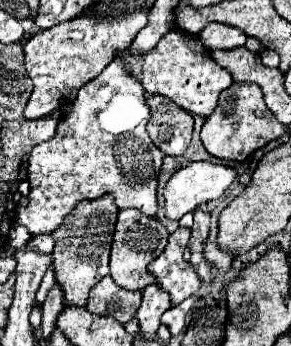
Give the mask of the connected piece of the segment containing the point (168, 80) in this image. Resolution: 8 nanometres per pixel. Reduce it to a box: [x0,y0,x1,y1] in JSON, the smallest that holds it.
[122,28,232,118]

